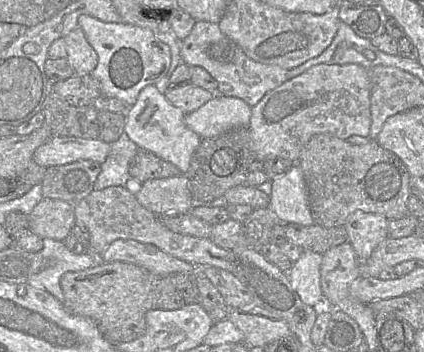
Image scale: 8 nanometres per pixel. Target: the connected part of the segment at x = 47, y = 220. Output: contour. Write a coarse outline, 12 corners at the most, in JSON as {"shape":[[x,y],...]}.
{"shape":[[43,198],[28,217],[42,239],[64,241],[76,224],[74,204]]}

